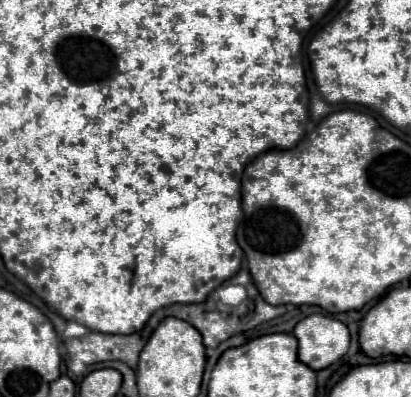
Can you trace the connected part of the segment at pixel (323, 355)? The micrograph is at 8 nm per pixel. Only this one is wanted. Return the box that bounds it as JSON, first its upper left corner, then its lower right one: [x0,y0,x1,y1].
[294,315,350,371]

